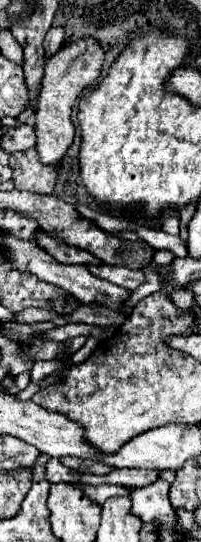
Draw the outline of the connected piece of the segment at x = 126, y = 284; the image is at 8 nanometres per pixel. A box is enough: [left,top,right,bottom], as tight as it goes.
[89,264,145,290]

